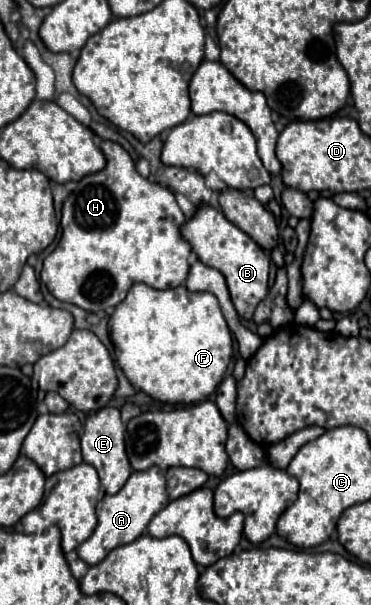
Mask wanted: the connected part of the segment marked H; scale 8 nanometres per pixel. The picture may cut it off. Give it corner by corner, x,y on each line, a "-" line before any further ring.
103,140
101,150
107,158
107,166
101,172
89,174
79,180
73,194
65,200
61,240
57,248
45,258
41,270
41,280
55,298
71,302
87,312
115,308
125,298
127,290
137,282
143,282
157,290
181,286
189,272
191,254
191,244
181,236
181,226
187,218
181,212
175,194
165,186
143,178
135,170
135,162
131,160
131,156
119,144

